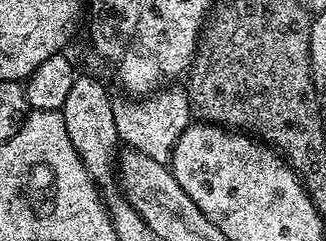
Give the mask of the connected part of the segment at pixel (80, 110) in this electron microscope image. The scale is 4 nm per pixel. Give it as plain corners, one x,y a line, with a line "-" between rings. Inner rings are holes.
78,74
69,95
63,102
61,116
66,122
66,132
70,135
70,142
78,150
83,165
95,183
102,188
114,182
114,161
117,155
116,146
120,144
114,112
114,100
110,98
105,86
92,76

